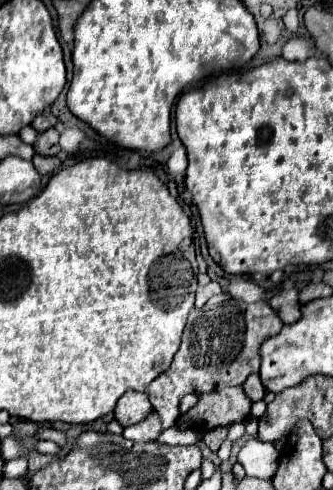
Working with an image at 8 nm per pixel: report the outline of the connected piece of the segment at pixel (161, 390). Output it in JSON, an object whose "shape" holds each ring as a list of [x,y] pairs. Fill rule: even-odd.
{"shape":[[[220,293],[214,295],[202,309],[194,309],[188,317],[184,335],[182,335],[182,345],[176,351],[172,365],[160,373],[152,385],[148,387],[148,397],[150,403],[154,407],[154,411],[160,415],[160,425],[162,429],[170,429],[176,425],[176,413],[178,413],[178,401],[182,395],[186,393],[206,393],[206,391],[214,391],[218,387],[226,387],[226,385],[242,385],[248,375],[258,373],[260,371],[260,345],[276,335],[280,329],[284,327],[282,319],[278,317],[278,313],[268,305],[268,301],[260,299],[256,303],[244,303],[242,299],[234,299],[228,293]]]}

